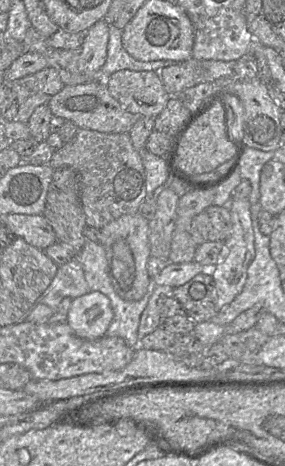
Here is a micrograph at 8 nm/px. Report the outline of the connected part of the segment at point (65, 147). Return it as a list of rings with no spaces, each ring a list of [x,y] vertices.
[[[79,128],[70,142],[63,144],[60,149],[53,152],[48,164],[53,169],[71,167],[78,172],[79,195],[86,224],[98,230],[122,215],[137,213],[139,205],[146,197],[144,165],[140,153],[132,145],[128,133],[102,133]]]

